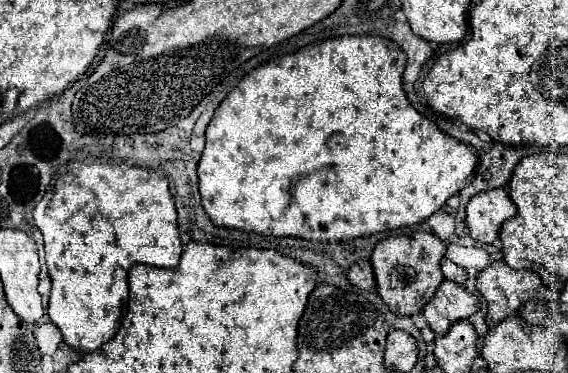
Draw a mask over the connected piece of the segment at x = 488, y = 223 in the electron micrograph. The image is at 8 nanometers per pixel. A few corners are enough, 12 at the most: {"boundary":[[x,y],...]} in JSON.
{"boundary":[[504,188],[466,206],[470,236],[492,244],[516,206]]}

